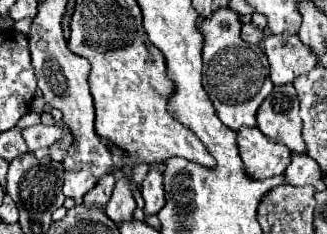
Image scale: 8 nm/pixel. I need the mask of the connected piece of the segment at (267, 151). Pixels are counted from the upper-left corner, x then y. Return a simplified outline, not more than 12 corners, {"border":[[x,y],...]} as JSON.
{"border":[[257,128],[237,132],[243,170],[253,180],[281,176],[285,146]]}

